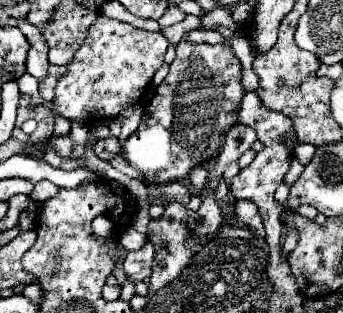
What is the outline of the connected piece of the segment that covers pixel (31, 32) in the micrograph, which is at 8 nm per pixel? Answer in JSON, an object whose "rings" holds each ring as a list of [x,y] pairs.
{"rings":[[[25,18],[17,22],[17,28],[25,34],[25,38],[31,44],[29,54],[27,54],[27,72],[33,74],[35,78],[43,78],[47,74],[47,68],[49,68],[49,62],[47,62],[49,46],[47,46],[45,38],[41,36],[39,28],[29,24]]]}

